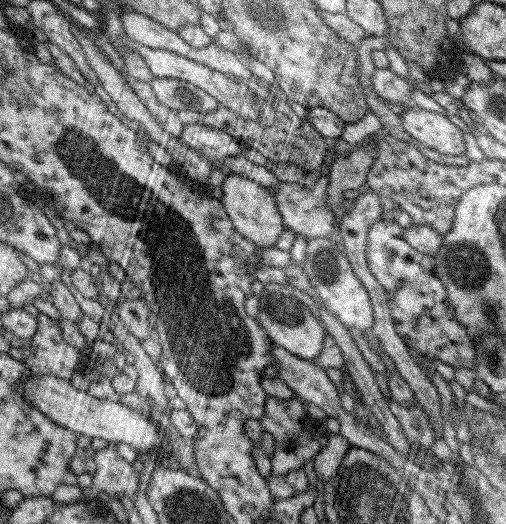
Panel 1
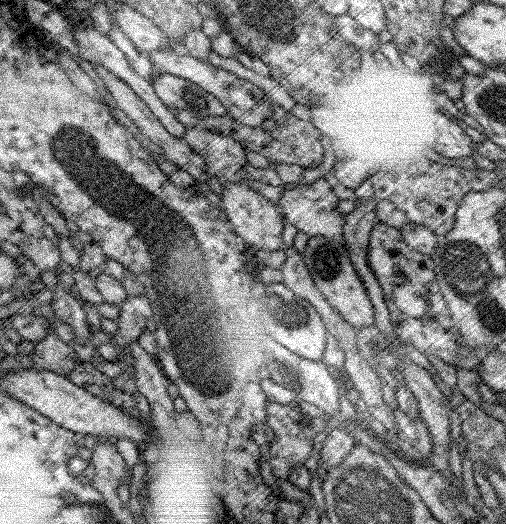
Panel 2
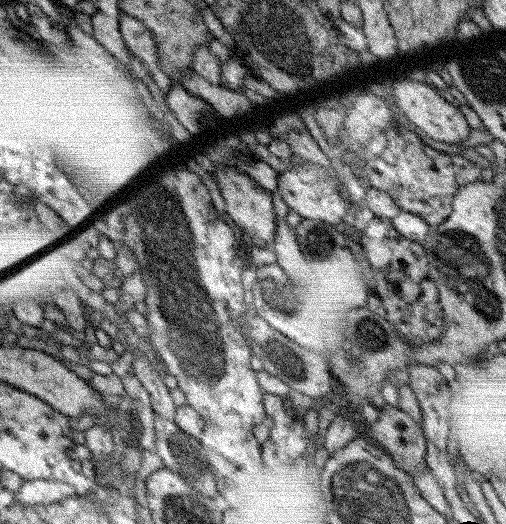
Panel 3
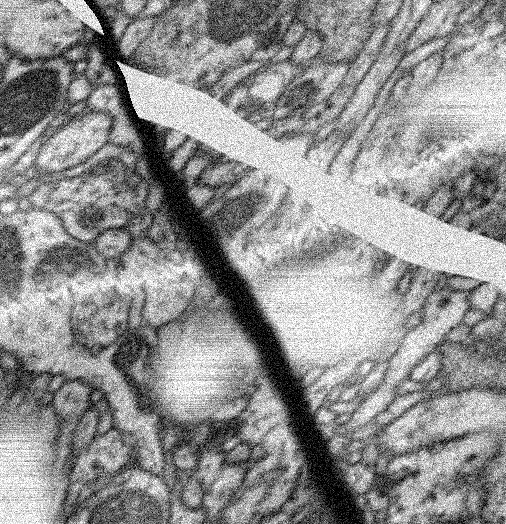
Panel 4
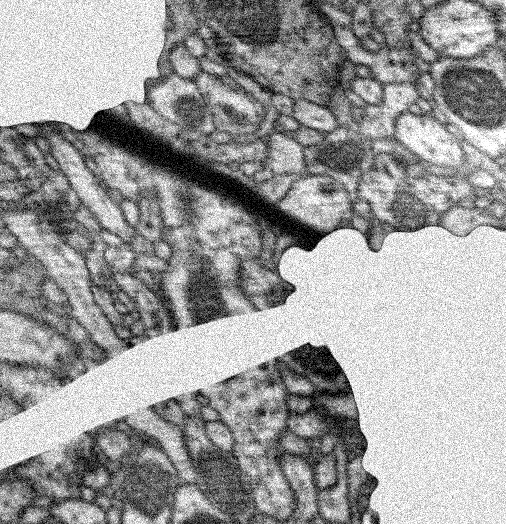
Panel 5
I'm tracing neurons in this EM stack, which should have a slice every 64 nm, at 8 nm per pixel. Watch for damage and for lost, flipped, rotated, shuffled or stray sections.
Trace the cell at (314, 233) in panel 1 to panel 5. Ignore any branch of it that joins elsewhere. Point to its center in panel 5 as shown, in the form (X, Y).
(319, 202)

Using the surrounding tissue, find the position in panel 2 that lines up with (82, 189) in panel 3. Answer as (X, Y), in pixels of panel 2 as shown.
(76, 175)

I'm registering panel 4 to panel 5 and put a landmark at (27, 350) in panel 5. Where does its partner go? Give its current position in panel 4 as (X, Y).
(442, 427)

